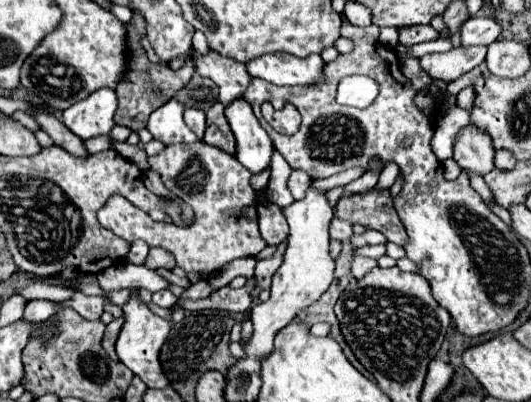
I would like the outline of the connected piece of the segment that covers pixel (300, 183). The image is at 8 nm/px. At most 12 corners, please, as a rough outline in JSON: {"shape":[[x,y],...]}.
{"shape":[[293,169],[287,187],[295,199],[305,197],[309,175]]}

